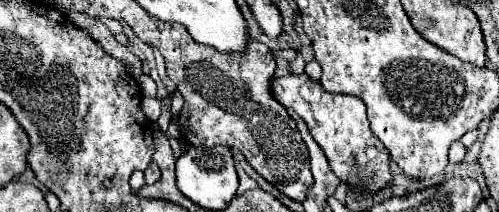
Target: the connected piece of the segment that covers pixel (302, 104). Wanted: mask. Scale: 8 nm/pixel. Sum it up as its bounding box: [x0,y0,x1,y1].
[272,75,392,191]

